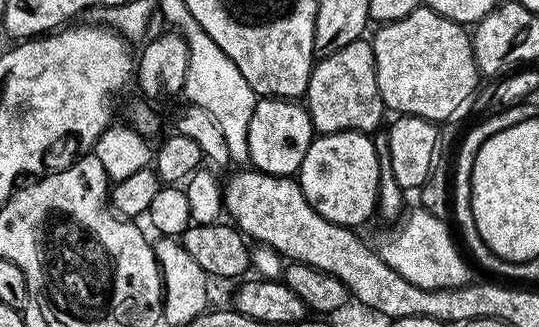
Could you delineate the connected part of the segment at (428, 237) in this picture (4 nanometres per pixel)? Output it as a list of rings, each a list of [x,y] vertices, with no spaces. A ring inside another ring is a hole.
[[[416,208],[412,215],[403,219],[404,227],[396,234],[396,239],[388,246],[386,257],[396,271],[410,284],[426,290],[453,290],[469,281],[468,266],[464,263],[465,255],[457,239],[447,230],[445,219],[435,218],[424,209]]]

